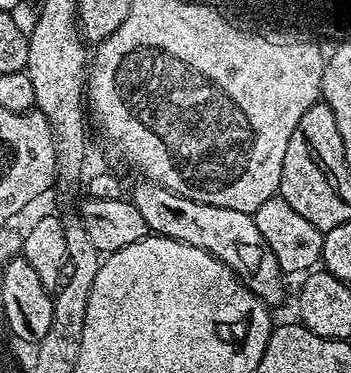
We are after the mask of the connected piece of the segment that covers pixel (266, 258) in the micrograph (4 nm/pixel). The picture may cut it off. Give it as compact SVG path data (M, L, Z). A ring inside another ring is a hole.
M142 179L139 182L132 194L132 200L136 211L144 215L144 223L151 234L170 237L173 241L203 249L217 261L224 262L267 306L278 307L283 304L283 271L278 265L276 255L272 255L272 247L264 243L264 235L260 235L260 227L256 227L251 214L184 199L184 195L176 195L154 181Z

